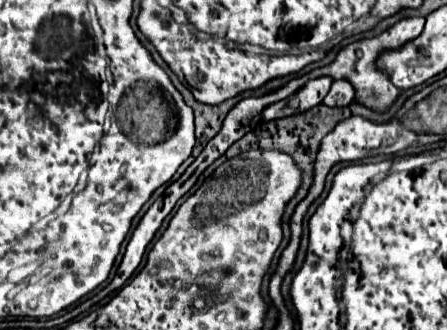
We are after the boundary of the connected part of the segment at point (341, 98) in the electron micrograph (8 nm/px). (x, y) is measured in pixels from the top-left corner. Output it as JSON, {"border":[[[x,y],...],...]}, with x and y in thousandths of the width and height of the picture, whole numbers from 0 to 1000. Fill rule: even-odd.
{"border":[[[752,242],[743,255],[743,267],[738,267],[725,315],[729,321],[756,321],[756,327],[765,327],[761,315],[779,321],[787,309],[787,297],[792,297],[792,267],[774,242]]]}

